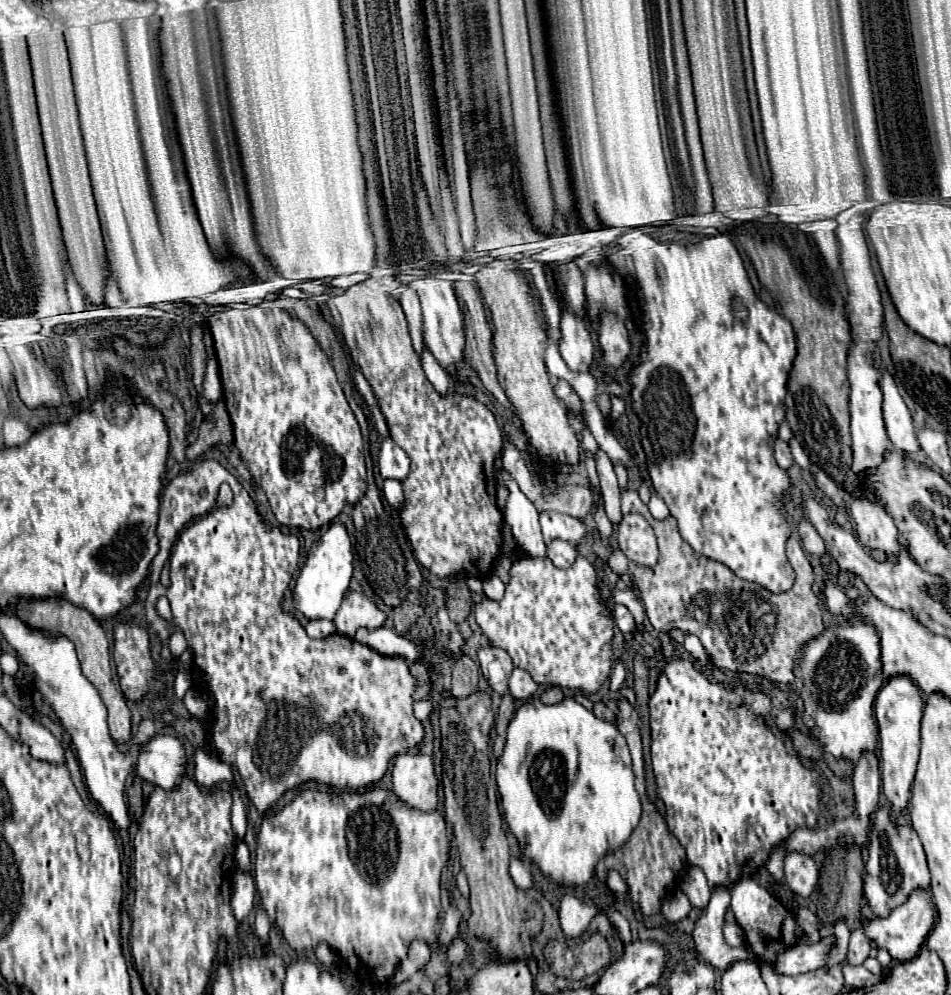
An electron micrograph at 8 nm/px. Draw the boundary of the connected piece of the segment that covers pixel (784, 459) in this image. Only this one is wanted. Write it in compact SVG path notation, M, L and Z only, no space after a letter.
M784 440L774 442L774 458L776 458L778 466L782 466L782 468L790 468L794 464L794 456L790 452L790 446Z

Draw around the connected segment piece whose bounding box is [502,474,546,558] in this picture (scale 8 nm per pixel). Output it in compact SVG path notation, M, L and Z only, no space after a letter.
M502 474L502 482L510 490L510 498L506 502L506 516L504 520L510 524L512 534L518 542L518 546L528 552L530 556L544 558L546 556L546 544L540 534L540 524L538 524L538 510L534 504L510 482L508 474Z

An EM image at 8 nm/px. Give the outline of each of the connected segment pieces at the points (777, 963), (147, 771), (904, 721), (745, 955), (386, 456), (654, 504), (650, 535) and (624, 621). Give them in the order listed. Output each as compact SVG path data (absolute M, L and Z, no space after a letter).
M834 936L824 938L816 944L796 944L784 950L782 954L778 954L778 958L774 960L774 972L784 976L798 976L804 972L818 970L826 964L832 944L834 944Z
M156 734L140 750L136 774L164 790L178 788L186 776L186 770L186 750L174 734Z
M906 676L890 678L876 696L874 712L880 728L880 758L882 758L882 788L890 810L900 816L908 808L910 786L914 782L918 764L918 742L920 742L920 720L922 720L922 696L918 686Z
M714 888L708 908L702 910L702 914L694 922L694 930L692 930L694 950L696 950L698 958L722 972L728 970L734 962L754 958L750 946L732 948L726 944L726 940L722 936L722 922L724 922L724 910L728 906L730 906L728 888Z
M386 438L380 446L378 468L380 468L380 474L384 480L392 478L392 480L404 482L410 472L410 458L392 438Z
M652 494L652 498L650 498L648 502L648 508L650 514L652 514L656 520L664 520L666 516L670 515L669 509L666 508L666 504L658 494Z
M624 514L618 524L620 550L640 566L654 566L658 560L658 546L652 526L640 514Z
M612 604L612 606L610 606L610 610L612 610L614 624L620 628L620 632L622 632L622 634L632 632L632 630L636 628L634 618L632 618L632 614L630 614L630 610L628 610L626 606L622 606L622 604Z

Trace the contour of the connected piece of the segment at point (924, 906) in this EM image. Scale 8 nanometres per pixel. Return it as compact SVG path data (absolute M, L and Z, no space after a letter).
M916 888L910 898L892 910L888 918L874 918L866 924L866 936L878 944L878 948L886 948L894 960L910 960L918 954L920 946L926 940L926 934L934 926L934 904L932 894L926 888Z

